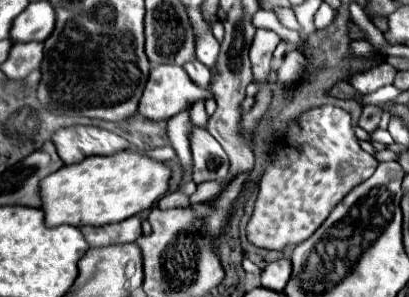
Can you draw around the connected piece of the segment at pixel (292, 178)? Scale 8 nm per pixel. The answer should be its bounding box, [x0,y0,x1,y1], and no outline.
[247,105,377,249]

